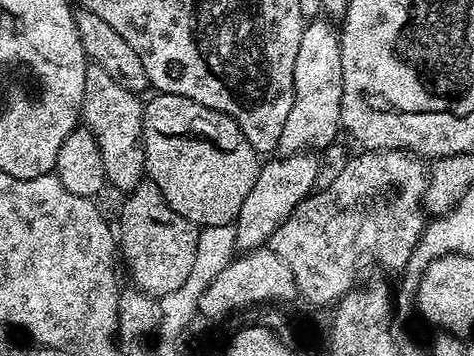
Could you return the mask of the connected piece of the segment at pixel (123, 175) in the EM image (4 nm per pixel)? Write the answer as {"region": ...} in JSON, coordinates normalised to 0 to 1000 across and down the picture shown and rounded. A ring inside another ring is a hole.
{"region":[[[186,180],[179,199],[179,267],[171,340],[196,379],[196,390],[205,390],[205,413],[213,424],[213,458],[222,458],[226,520],[232,528],[253,531],[253,545],[259,548],[278,542],[304,508],[310,480],[302,421],[302,301],[304,287],[287,264],[264,256],[264,244],[247,233],[247,222],[236,222],[226,202],[213,199],[213,188]]]}

